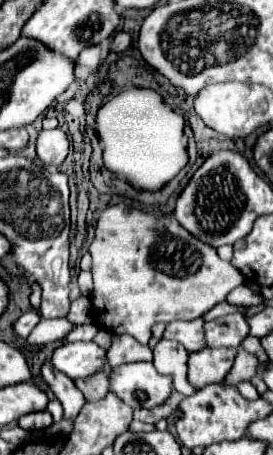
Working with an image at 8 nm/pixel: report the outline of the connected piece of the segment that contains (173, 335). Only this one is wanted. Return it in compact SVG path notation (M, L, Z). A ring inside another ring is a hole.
M196 319L196 321L172 321L172 323L166 325L164 339L180 341L188 353L200 351L200 349L206 347L202 325L204 325L202 319Z

